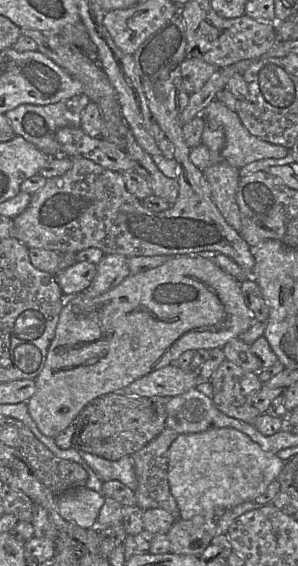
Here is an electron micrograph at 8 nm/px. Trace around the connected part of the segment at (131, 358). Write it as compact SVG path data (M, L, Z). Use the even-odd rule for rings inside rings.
M199 255L171 257L161 266L137 275L128 276L114 289L96 297L88 297L85 293L76 294L75 296L65 296L55 335L48 348L45 365L35 380L36 392L27 402L29 415L42 434L55 439L62 431L73 424L76 417L92 400L109 393L123 394L123 389L131 383L149 373L171 365L174 360L178 359L186 351L223 348L230 340L240 337L241 334L247 331L254 321L254 315L244 301L241 282L231 274L225 272L213 260Z

